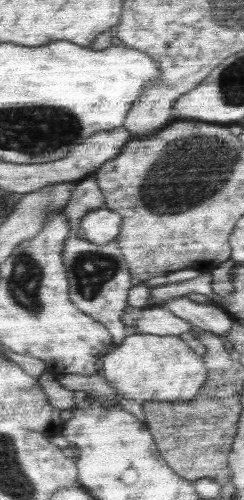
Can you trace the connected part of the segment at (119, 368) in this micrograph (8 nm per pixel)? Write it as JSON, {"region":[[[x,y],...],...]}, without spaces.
{"region":[[[135,333],[122,344],[102,354],[103,372],[107,382],[123,397],[145,404],[157,402],[187,402],[201,389],[208,376],[203,358],[177,335]]]}

